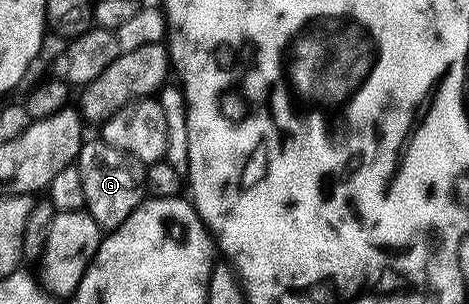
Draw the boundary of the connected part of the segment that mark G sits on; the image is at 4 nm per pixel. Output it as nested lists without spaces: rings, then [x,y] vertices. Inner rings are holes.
[[[100,139],[86,140],[82,144],[76,159],[79,175],[83,175],[83,195],[85,209],[95,219],[102,231],[119,227],[135,207],[146,200],[145,169],[134,157],[128,157],[123,151],[105,144]]]

